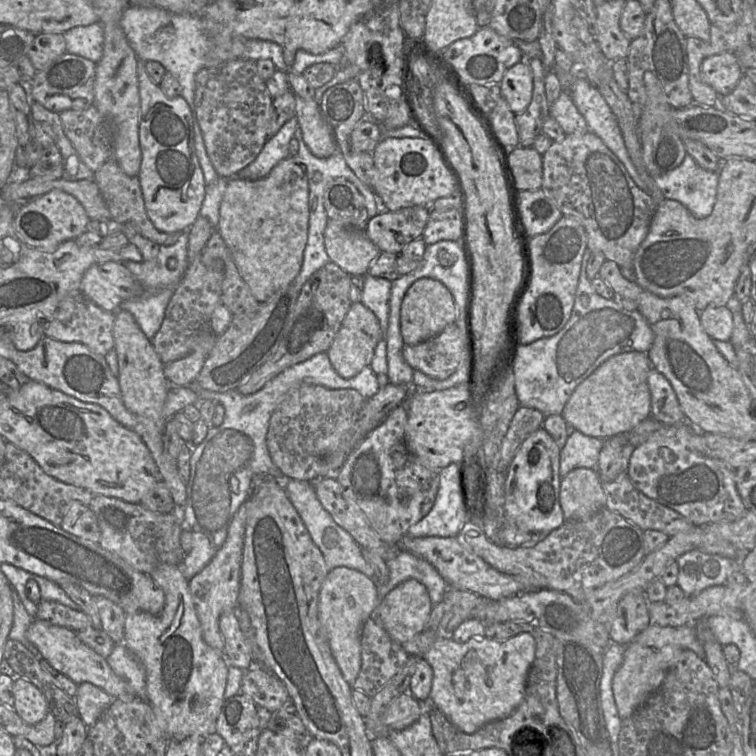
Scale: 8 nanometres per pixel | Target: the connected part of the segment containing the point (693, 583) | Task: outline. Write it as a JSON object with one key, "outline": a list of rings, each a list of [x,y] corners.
{"outline":[[[697,549],[684,553],[676,559],[676,563],[679,565],[676,585],[685,592],[686,597],[725,584],[736,569],[735,561]]]}

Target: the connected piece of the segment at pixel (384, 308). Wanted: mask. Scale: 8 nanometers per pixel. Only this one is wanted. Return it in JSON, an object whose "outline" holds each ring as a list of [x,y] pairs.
{"outline":[[[371,275],[364,276],[364,286],[360,302],[370,309],[377,317],[382,329],[382,339],[388,325],[389,297],[391,281]]]}

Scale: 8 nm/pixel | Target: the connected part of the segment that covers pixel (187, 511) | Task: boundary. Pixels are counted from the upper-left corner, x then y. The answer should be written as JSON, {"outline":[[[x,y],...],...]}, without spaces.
{"outline":[[[323,352],[285,369],[263,388],[252,394],[244,395],[236,390],[226,392],[212,392],[204,389],[194,390],[198,400],[195,403],[196,405],[207,400],[214,401],[224,407],[224,418],[220,426],[210,427],[205,438],[191,449],[188,480],[185,483],[186,499],[183,507],[180,508],[180,518],[185,528],[181,535],[181,546],[185,555],[179,567],[187,580],[198,574],[225,542],[228,526],[237,510],[248,499],[253,480],[259,476],[280,477],[282,475],[273,464],[267,448],[266,437],[269,421],[283,398],[302,385],[318,385],[331,390],[352,389],[359,392],[366,399],[374,396],[381,388],[377,375],[369,367],[365,367],[353,378],[342,378],[333,369],[328,355]]]}

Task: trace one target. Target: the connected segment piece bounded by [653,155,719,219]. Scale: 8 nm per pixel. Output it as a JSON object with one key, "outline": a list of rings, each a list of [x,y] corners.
{"outline":[[[689,155],[680,166],[653,180],[665,199],[679,202],[694,217],[702,219],[711,214],[716,201],[718,174],[702,169]]]}

